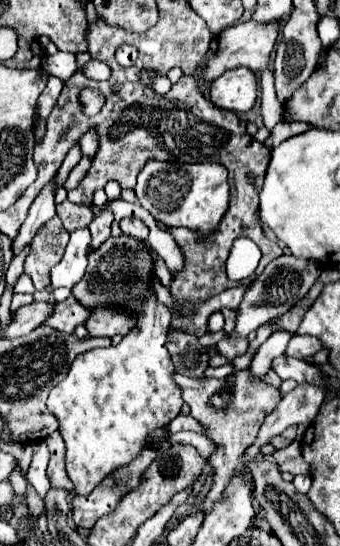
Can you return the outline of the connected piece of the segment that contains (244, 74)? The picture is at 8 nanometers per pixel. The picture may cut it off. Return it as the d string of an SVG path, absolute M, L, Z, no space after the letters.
M233 68L211 82L211 102L231 112L249 112L257 102L257 78L249 68Z

